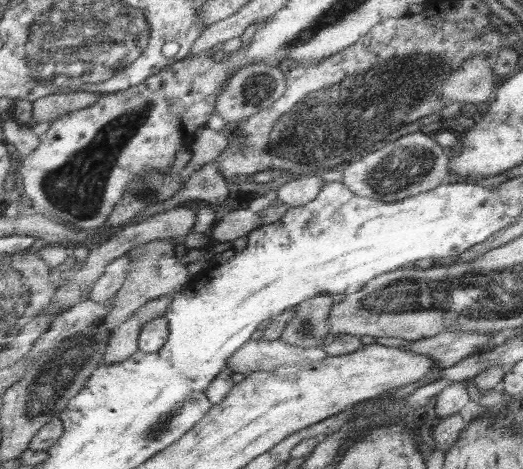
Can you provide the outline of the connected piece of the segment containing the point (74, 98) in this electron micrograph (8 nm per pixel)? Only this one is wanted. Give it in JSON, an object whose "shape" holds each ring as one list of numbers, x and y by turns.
{"shape":[[79,91,71,94,50,94,33,103,33,122,54,122,61,116,92,106,102,95]]}

